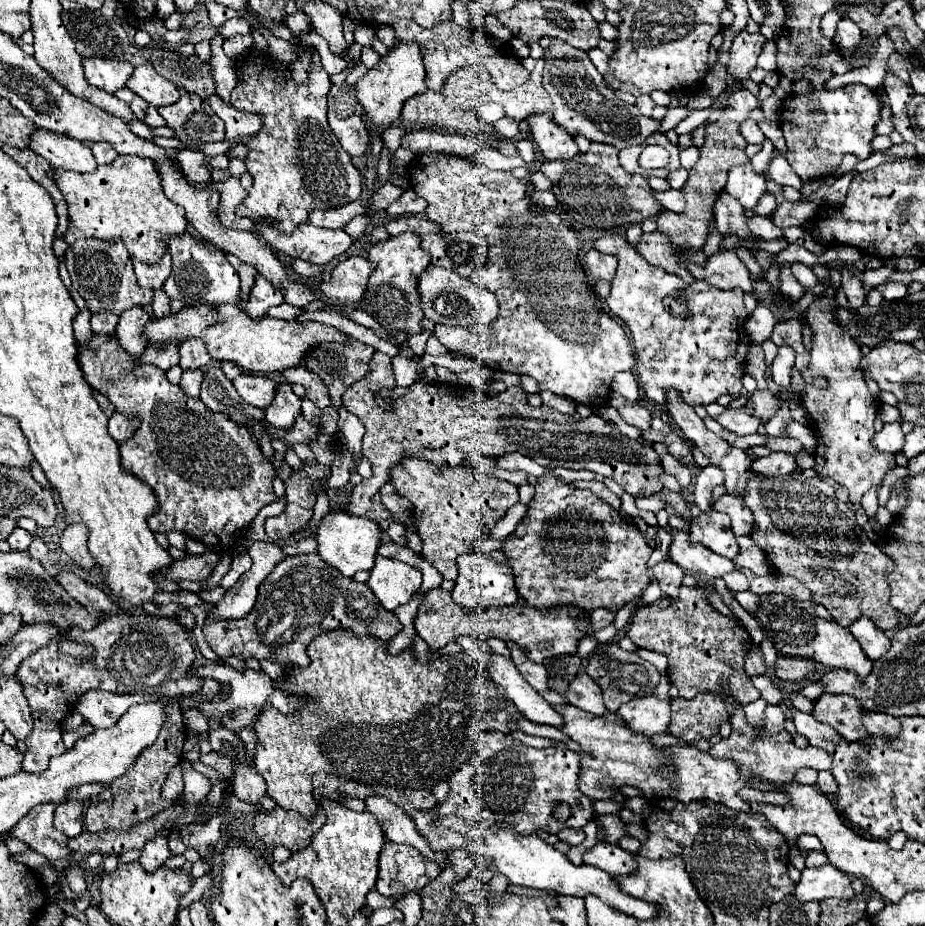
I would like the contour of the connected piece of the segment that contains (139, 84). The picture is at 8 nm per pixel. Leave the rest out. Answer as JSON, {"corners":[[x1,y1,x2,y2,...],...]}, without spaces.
{"corners":[[135,67,133,75,127,81,127,87,153,107,173,105,179,99,177,87,171,81,163,79,153,67]]}

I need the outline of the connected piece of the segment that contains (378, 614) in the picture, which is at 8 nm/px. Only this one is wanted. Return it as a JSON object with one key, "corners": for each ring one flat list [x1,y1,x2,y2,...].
{"corners":[[317,553,293,555,275,565,275,569,259,585,259,595,253,611,231,623,205,623,203,633,207,645,221,661,231,653,241,659,267,659,287,667,307,667,309,643,327,631,351,631,357,637,375,637,389,641,403,631,401,621,383,609,365,583,357,583,339,575,327,563,321,563]]}

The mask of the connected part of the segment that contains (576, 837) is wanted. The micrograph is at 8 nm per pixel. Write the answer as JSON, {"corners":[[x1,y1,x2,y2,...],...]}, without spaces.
{"corners":[[571,829,571,831,563,831,563,835,559,835,559,839,569,845,581,845,585,841,585,833,581,829]]}

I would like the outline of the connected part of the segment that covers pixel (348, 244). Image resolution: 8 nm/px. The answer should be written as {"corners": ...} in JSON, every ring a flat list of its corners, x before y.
{"corners":[[259,221,257,223,257,233,261,239,265,239,273,249,285,253,285,255,291,255,291,257,299,257,299,259,305,259,309,263,315,263,315,265,327,265,333,257,337,255,343,255,347,251,351,251,357,243,361,241,353,241,343,229,325,229,325,227,315,227,311,223,301,223,289,237,287,235,279,235,279,231,275,231,267,221]]}

